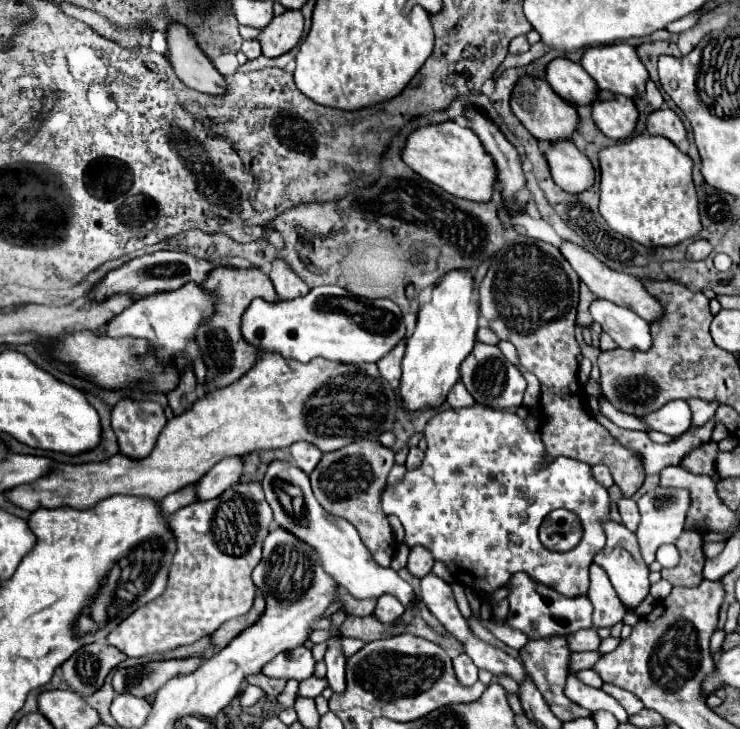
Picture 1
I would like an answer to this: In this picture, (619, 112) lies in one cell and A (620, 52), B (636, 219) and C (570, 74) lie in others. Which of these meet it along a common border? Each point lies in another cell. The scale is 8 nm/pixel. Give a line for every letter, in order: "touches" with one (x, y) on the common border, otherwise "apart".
A: touches (618, 93)
B: touches (626, 138)
C: touches (595, 97)

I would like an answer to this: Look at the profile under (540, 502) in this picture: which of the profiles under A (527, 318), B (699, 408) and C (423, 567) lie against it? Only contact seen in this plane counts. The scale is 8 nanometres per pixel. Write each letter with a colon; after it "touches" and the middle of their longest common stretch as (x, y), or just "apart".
A: touches (559, 456)
B: apart
C: touches (427, 550)

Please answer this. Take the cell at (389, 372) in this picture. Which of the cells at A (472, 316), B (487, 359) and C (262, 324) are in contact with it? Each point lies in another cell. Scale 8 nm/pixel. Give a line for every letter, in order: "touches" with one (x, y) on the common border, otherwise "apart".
A: touches (401, 364)
B: apart
C: touches (391, 349)

